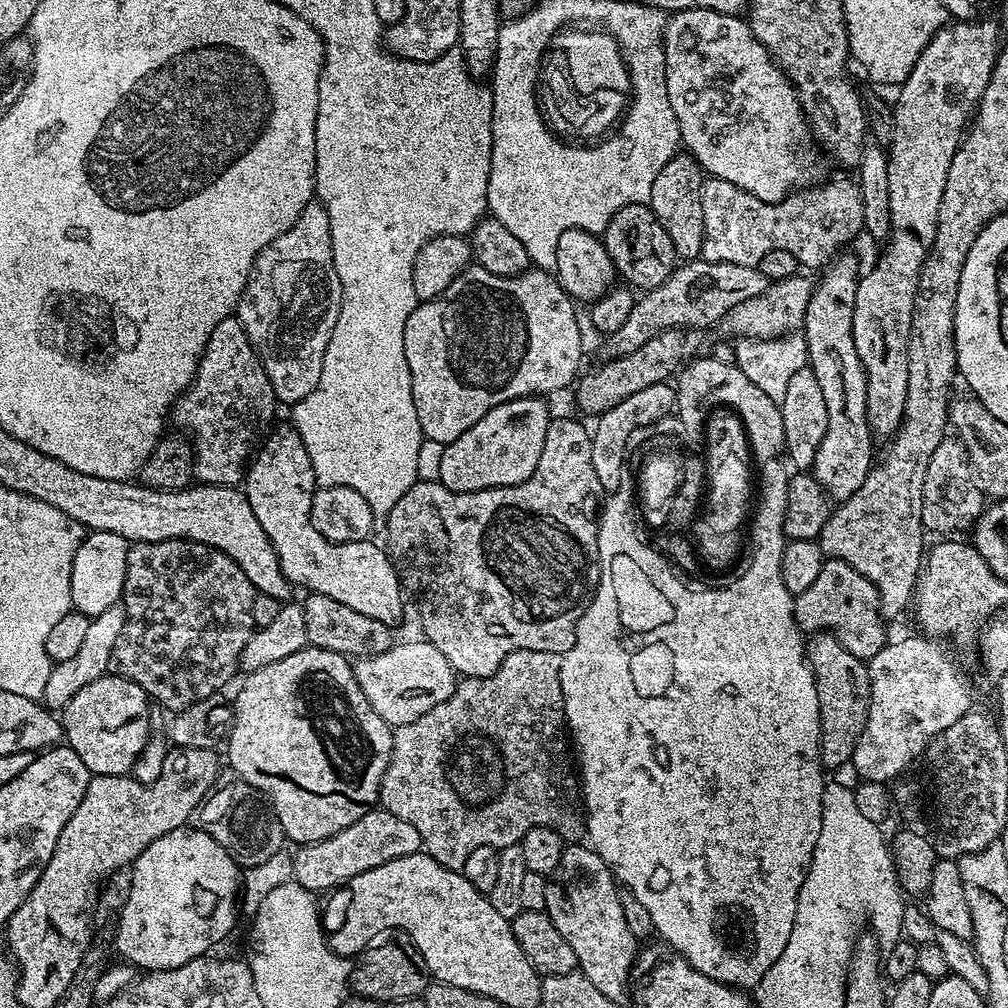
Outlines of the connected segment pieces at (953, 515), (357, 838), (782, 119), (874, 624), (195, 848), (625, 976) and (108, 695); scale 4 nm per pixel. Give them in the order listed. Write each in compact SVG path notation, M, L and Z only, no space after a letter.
M945 438L942 442L938 442L938 450L930 454L930 466L926 466L926 482L922 498L922 522L925 529L929 533L937 532L937 537L940 538L967 533L975 528L976 519L983 514L985 507L984 491L972 471L968 451L964 449L963 444L955 438Z
M370 810L362 814L354 826L346 826L346 830L338 830L338 834L322 842L297 847L293 877L306 890L324 894L358 874L366 874L366 870L374 870L374 866L382 866L394 858L406 858L421 848L418 830L414 830L410 822L402 822L402 818L394 818L394 814L383 810Z
M701 8L671 13L664 26L664 53L666 54L666 94L670 94L670 107L674 109L674 118L678 118L680 143L686 149L687 155L694 157L709 177L717 176L726 182L734 182L734 186L754 194L754 198L762 198L762 202L767 204L784 200L797 190L819 185L825 179L823 166L812 156L816 148L813 137L810 135L808 120L804 117L804 107L800 105L800 96L796 93L796 87L788 79L784 69L776 65L776 61L768 53L766 46L762 46L762 42L754 38L752 27L747 19Z
M825 559L818 578L798 597L795 597L794 607L796 620L800 624L801 632L811 634L814 632L835 632L836 636L854 654L854 658L869 661L889 643L890 635L884 627L886 621L880 613L880 599L878 590L854 566L841 560Z
M185 826L170 830L170 834L150 842L150 846L146 846L146 850L142 850L142 854L138 854L138 858L133 860L130 865L131 872L132 881L128 884L128 897L124 900L124 909L120 912L120 925L116 928L116 952L120 955L117 957L121 961L131 964L133 969L143 970L144 972L174 970L194 958L209 955L215 949L212 947L219 940L224 940L231 934L232 927L236 924L236 914L238 915L238 897L241 895L242 869L239 864L234 862L234 858L230 858L230 854L226 854L226 850L222 850L222 846L218 846L218 842L214 842L214 838L210 838L208 832L196 826Z
M580 842L567 845L562 862L547 877L546 906L550 922L570 942L579 971L584 973L610 1002L624 1006L630 1000L630 973L638 955L638 942L622 915L621 889L611 870L591 846Z
M105 674L98 677L90 686L82 686L74 698L62 710L62 723L64 725L64 740L67 747L82 758L92 776L127 776L135 769L140 758L140 751L148 740L150 731L150 697L138 686L138 682L130 682L121 676Z

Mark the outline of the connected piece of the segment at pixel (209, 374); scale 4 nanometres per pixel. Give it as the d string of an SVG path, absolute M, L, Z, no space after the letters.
M235 315L222 318L222 322L214 326L214 334L210 334L204 353L200 355L196 377L186 391L176 397L176 403L170 409L171 423L173 420L180 428L188 427L187 435L192 441L194 453L195 479L201 484L239 485L262 437L273 423L271 420L276 408L278 401L270 386L270 378L266 378L266 370L260 365L250 338L246 338L246 330Z

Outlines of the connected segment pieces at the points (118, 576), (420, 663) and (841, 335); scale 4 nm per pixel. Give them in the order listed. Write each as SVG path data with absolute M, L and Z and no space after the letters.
M89 531L85 535L74 554L70 570L70 594L75 611L91 618L102 614L102 610L110 610L110 606L121 603L129 547L129 541L123 540L118 534Z
M423 638L408 640L405 644L393 643L390 650L386 650L377 656L362 656L355 661L356 681L362 686L362 694L366 694L366 702L374 706L374 710L388 725L395 726L414 722L414 718L422 718L426 710L434 710L438 702L446 702L450 694L454 694L458 683L458 673L452 669L450 662L446 662L446 654L429 644Z
M848 254L829 260L819 273L820 281L815 281L802 329L808 347L807 367L818 378L826 398L826 438L818 446L818 458L810 471L836 502L850 499L874 466L874 433L866 414L866 374L858 350L854 350L854 298L861 268L854 257L844 255Z

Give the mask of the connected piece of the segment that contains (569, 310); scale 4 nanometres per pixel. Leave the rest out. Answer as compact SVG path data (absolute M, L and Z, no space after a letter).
M470 266L438 298L417 303L410 318L406 318L404 353L423 439L433 440L437 446L449 444L454 438L462 438L482 414L502 402L520 400L523 396L540 398L548 394L544 392L556 392L568 383L571 385L581 371L580 358L585 355L578 320L577 305L560 281L552 272L539 270L499 276Z

